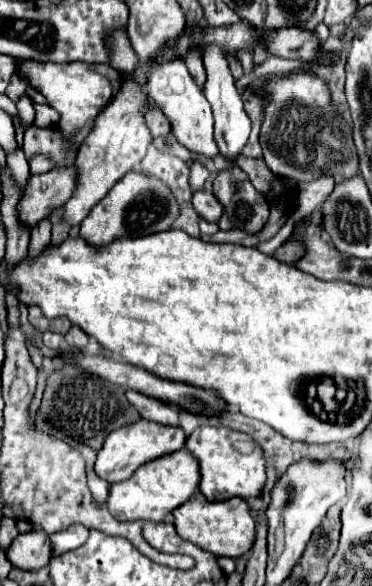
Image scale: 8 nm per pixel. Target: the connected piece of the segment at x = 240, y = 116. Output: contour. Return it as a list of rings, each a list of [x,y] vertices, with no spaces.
[[[210,46],[210,48],[204,50],[202,58],[204,58],[206,74],[208,74],[204,94],[206,94],[208,102],[212,104],[212,112],[214,112],[214,120],[216,120],[216,124],[214,124],[214,140],[218,144],[220,154],[226,160],[236,162],[236,158],[242,154],[242,148],[246,146],[246,140],[248,140],[248,134],[250,134],[250,118],[242,108],[242,96],[240,96],[240,90],[234,86],[234,78],[230,74],[230,68],[228,68],[224,52],[220,52],[216,46]]]

